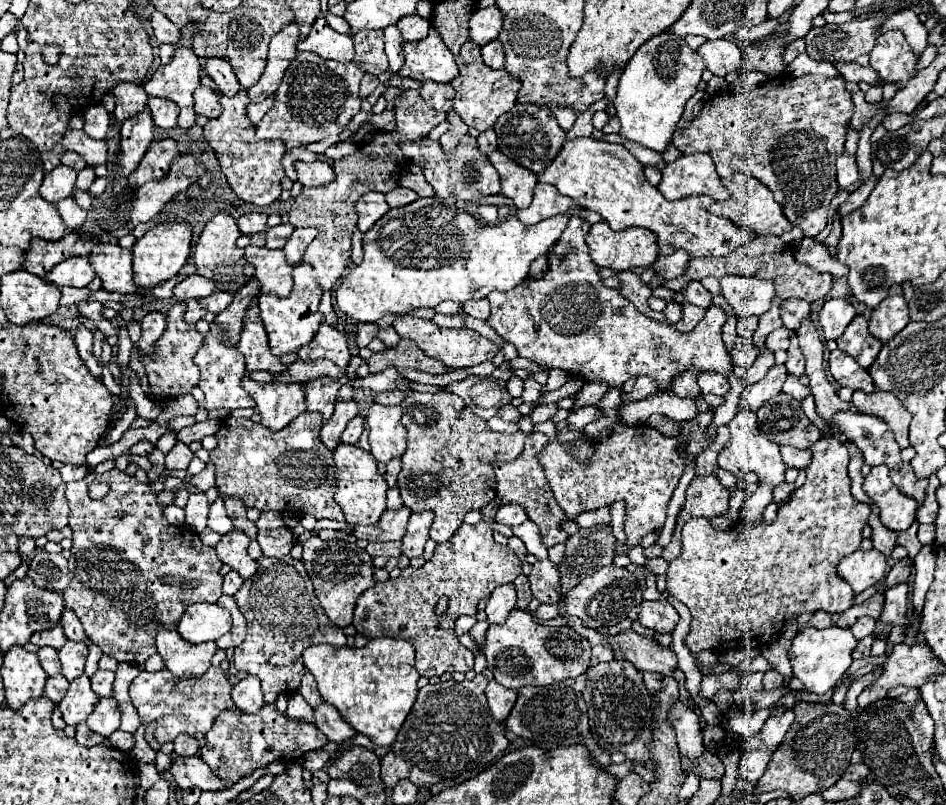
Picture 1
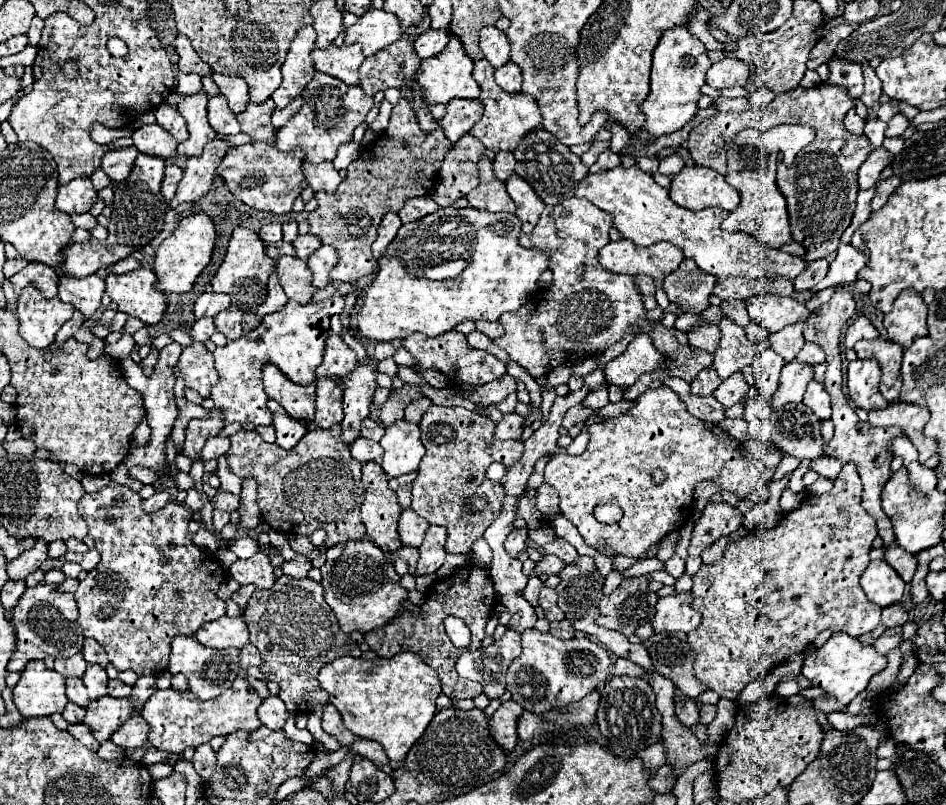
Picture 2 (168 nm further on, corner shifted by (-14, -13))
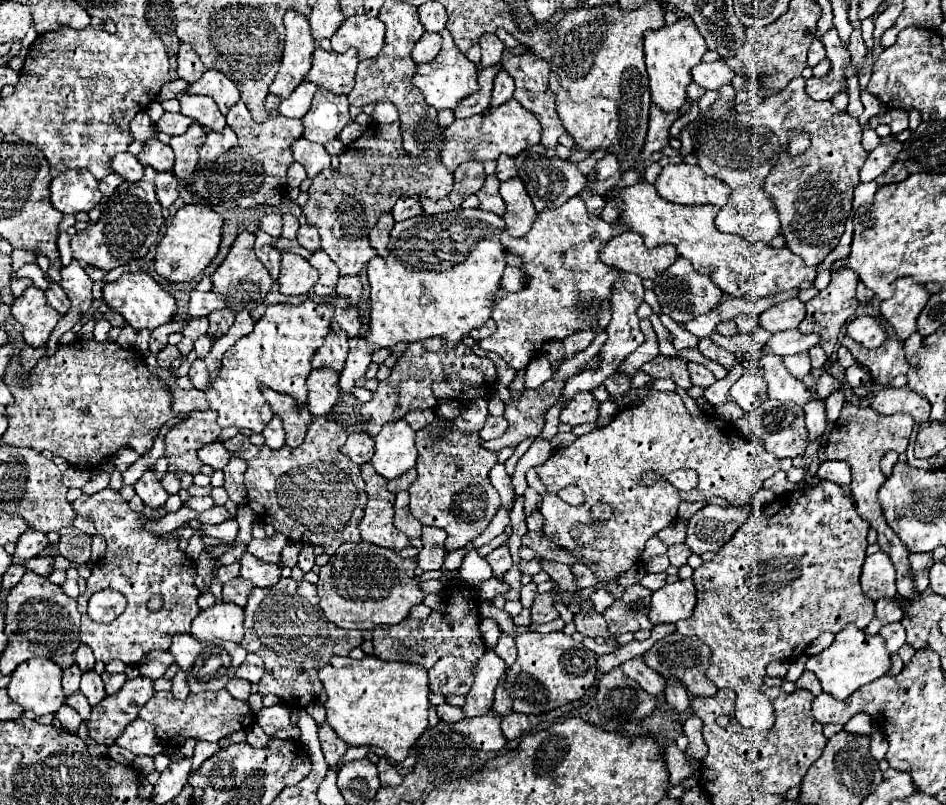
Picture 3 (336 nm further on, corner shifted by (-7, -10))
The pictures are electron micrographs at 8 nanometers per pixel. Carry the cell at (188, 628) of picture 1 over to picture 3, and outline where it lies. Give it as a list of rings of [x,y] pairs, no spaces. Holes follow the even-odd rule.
[[[214,603],[192,621],[192,637],[200,641],[236,641],[244,637],[244,611],[232,603]]]

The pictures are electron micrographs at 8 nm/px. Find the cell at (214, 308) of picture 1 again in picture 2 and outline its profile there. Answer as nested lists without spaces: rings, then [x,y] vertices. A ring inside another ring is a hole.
[[[233,306],[215,316],[215,326],[219,332],[223,332],[227,336],[227,340],[237,340],[243,336],[241,324],[243,324],[243,312]]]

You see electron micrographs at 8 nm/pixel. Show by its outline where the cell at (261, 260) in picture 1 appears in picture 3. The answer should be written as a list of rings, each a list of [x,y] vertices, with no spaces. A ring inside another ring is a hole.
[[[282,253],[280,263],[280,293],[284,295],[304,295],[318,281],[318,271],[296,253]]]

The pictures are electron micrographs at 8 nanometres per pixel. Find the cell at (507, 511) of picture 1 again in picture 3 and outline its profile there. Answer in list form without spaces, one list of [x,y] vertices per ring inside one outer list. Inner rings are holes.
[[[502,545],[502,547],[494,549],[486,559],[488,559],[488,563],[490,563],[492,573],[494,573],[496,579],[502,579],[508,573],[508,569],[512,567],[512,557],[510,557],[508,545]]]

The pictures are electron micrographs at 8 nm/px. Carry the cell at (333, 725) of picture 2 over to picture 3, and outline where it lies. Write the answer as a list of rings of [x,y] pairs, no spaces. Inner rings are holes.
[[[326,723],[318,729],[318,735],[320,735],[322,753],[324,753],[324,757],[326,757],[326,763],[328,763],[330,769],[334,769],[334,767],[342,761],[348,745],[346,745]]]

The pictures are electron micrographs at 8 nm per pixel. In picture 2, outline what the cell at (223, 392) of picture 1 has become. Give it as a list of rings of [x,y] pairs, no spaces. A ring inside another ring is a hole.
[[[331,296],[327,300],[319,300],[319,302],[309,302],[309,304],[301,305],[293,300],[289,300],[285,306],[275,312],[265,316],[265,320],[261,322],[261,326],[252,330],[247,335],[241,336],[239,340],[229,340],[225,346],[215,348],[213,352],[214,365],[218,372],[218,383],[212,388],[210,398],[215,406],[221,410],[225,424],[229,422],[253,422],[255,426],[268,426],[272,424],[272,414],[267,407],[268,396],[263,392],[262,382],[262,366],[271,362],[275,364],[291,382],[297,384],[309,384],[315,380],[315,368],[319,366],[319,362],[323,360],[323,352],[325,352],[325,340],[331,334],[339,334],[341,332],[341,316],[343,312],[343,296]]]

